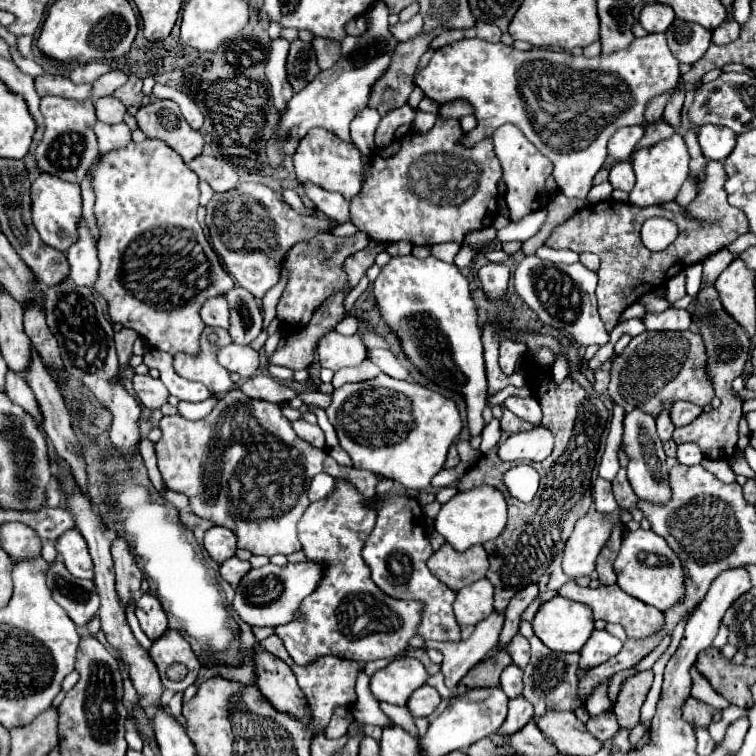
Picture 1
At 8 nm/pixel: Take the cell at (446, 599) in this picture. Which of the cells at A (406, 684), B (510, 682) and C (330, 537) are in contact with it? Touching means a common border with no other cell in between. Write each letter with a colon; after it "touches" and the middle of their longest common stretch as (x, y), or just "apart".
A: apart
B: apart
C: touches (371, 575)

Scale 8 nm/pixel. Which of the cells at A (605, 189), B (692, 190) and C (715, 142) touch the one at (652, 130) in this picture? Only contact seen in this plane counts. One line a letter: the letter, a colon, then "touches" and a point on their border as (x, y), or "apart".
A: apart
B: apart
C: apart

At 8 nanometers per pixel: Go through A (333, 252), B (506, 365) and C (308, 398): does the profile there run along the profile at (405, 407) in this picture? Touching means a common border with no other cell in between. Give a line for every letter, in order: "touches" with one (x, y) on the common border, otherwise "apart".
A: apart
B: apart
C: touches (330, 402)

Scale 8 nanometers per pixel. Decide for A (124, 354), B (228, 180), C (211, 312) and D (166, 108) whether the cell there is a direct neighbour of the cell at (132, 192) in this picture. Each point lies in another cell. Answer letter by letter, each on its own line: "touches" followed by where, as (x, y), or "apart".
A: touches (132, 329)
B: touches (193, 171)
C: touches (202, 304)
D: touches (170, 147)

